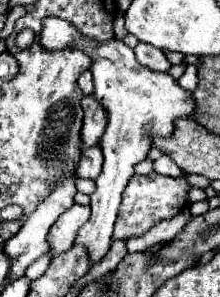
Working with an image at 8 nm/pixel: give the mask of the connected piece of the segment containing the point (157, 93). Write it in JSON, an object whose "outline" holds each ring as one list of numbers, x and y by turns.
{"outline":[[44,18,40,44,44,50,84,50,92,58,92,74,94,74,94,94,96,100,108,112,108,126,104,136,100,138,100,146,104,152,104,168,96,180,96,192,90,196,90,220,80,228,76,236,76,244,82,244,90,252,90,260,98,262,106,256,112,244,114,220,120,206,120,196,126,188,126,182,134,174,134,164,142,162,152,148,152,136,170,136,174,132,176,118,192,118,194,98,190,92,180,88,172,76,166,72,154,72,134,58,134,50,124,42,112,38,106,42,96,42,92,38,82,36,72,22,62,18]]}

